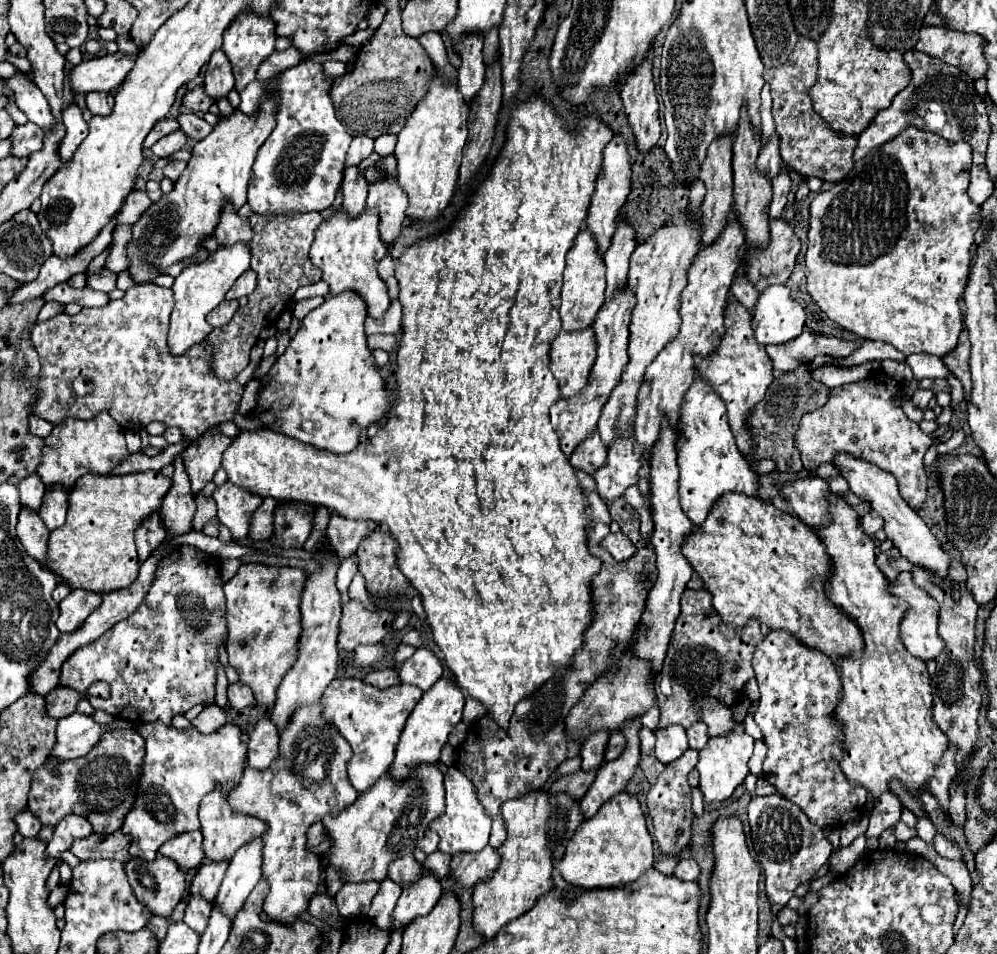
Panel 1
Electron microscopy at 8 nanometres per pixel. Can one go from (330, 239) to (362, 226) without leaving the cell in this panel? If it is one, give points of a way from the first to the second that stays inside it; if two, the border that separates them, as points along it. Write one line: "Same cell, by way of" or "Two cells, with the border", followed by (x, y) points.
Same cell, by way of (332, 233)

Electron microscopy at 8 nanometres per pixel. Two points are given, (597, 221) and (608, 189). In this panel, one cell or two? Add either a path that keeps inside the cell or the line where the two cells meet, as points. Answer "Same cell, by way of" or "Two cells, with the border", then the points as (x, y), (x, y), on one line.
Same cell, by way of (606, 205)

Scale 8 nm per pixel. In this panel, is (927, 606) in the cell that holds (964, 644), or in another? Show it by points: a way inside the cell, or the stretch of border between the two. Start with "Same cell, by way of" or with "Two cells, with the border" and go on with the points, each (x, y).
Two cells, with the border (911, 571), (913, 581), (920, 588), (926, 590), (932, 598), (935, 598), (940, 605), (938, 634), (944, 640), (945, 648), (935, 660)

